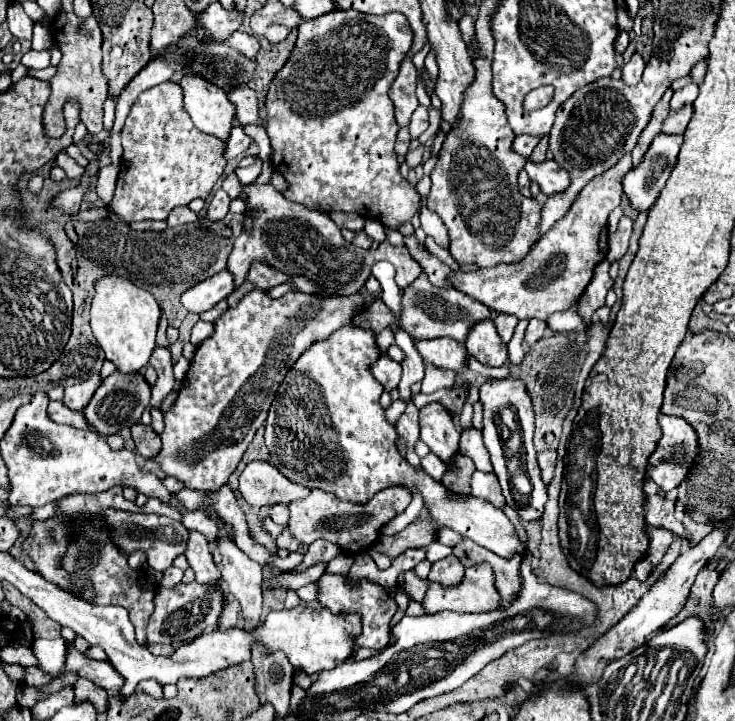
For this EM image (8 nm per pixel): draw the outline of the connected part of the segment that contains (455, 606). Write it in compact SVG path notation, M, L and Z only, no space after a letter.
M477 564L465 570L465 576L455 586L443 586L427 582L427 594L421 602L425 614L437 614L441 610L453 612L485 612L501 606L495 578L489 564Z

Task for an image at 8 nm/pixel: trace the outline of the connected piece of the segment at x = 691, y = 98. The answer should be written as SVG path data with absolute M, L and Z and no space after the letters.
M692 84L674 92L670 101L670 110L678 111L685 104L693 103L699 94L692 94Z

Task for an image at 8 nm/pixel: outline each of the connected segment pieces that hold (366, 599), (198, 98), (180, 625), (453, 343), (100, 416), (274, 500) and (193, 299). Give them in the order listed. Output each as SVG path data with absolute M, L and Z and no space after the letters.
M323 574L319 578L319 602L331 612L331 614L359 614L361 616L361 634L355 636L355 646L371 648L371 650L383 650L389 642L389 624L395 614L395 588L381 588L373 582L363 580L359 586L347 586L347 576L331 576Z
M185 72L179 86L183 90L183 108L191 116L193 124L201 132L225 140L235 118L235 106L229 102L227 94L193 72Z
M199 582L191 584L177 584L175 588L159 586L155 592L155 612L151 614L149 628L147 628L147 642L189 642L201 636L207 628L217 628L219 614L225 604L225 594L219 586L207 586Z
M451 338L419 340L415 342L415 348L427 364L433 364L443 370L453 370L457 374L463 374L467 370L467 362L471 358L465 344Z
M117 370L101 382L101 386L95 390L91 402L83 408L83 414L87 416L87 420L91 420L91 424L95 424L95 428L101 436L107 436L107 434L117 434L117 432L129 430L135 422L141 420L143 410L149 408L151 418L153 418L153 428L157 434L161 434L163 432L163 414L159 410L155 410L149 404L149 400L151 400L151 386L139 372L123 374Z
M255 460L249 462L241 472L239 492L251 506L275 506L303 500L309 494L309 488L291 484L269 462Z
M227 270L195 284L187 292L181 294L181 304L195 314L201 314L209 308L213 308L219 300L227 298L233 292L233 278Z

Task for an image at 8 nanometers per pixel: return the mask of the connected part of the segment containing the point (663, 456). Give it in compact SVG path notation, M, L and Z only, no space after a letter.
M659 414L659 426L663 430L661 440L657 442L655 452L649 456L649 464L647 464L647 474L653 478L653 482L667 490L667 488L677 488L683 478L685 478L685 464L695 464L695 460L701 454L699 448L699 438L695 428L691 428L691 424L679 416L667 416L667 414Z

